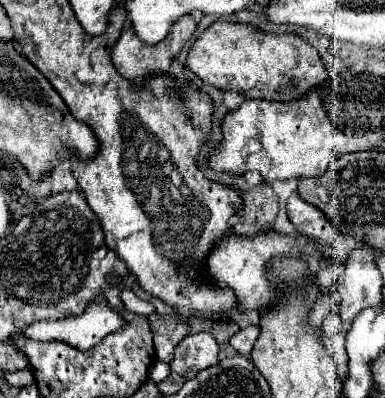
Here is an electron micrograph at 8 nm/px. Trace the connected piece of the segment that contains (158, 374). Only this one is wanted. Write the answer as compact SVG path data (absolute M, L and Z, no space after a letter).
M155 360L153 366L151 366L151 372L149 372L149 378L151 378L153 382L161 382L161 380L165 380L167 376L169 376L169 364L165 364L165 362L161 362L161 360Z

